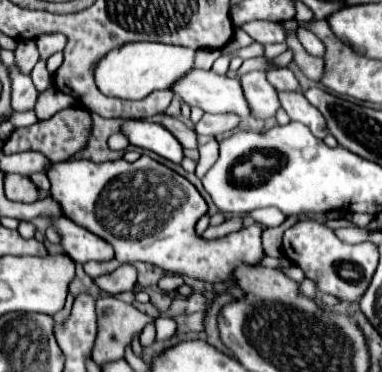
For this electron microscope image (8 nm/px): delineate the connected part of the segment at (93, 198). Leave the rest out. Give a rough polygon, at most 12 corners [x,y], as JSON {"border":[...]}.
{"border":[[136,162],[52,164],[66,218],[146,262],[226,282],[258,262],[262,226],[196,234],[184,176]]}

